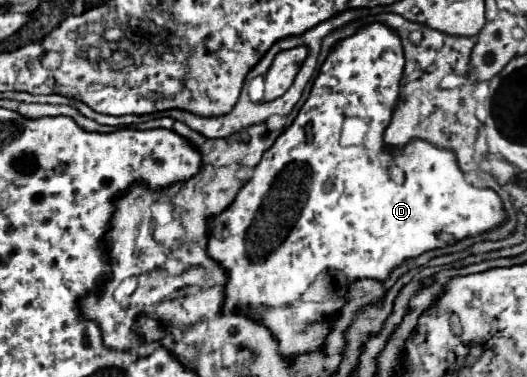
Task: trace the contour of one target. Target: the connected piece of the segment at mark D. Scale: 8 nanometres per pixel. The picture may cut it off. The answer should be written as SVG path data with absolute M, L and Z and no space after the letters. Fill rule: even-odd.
M373 23L373 25L367 25L363 27L359 33L355 33L353 37L347 37L345 41L339 41L335 45L335 49L329 53L329 57L325 59L325 63L321 65L319 69L319 75L317 79L313 81L313 89L311 89L311 95L309 99L303 103L299 115L295 117L295 121L277 137L277 141L273 143L271 149L265 151L261 163L255 167L255 173L253 177L241 187L241 191L237 193L235 201L227 207L227 211L223 211L219 217L213 217L211 219L211 225L209 225L209 243L207 243L207 253L219 261L227 271L229 271L229 283L227 283L227 301L225 301L225 309L243 309L245 313L249 315L259 315L259 319L263 319L263 323L275 333L275 337L279 339L279 351L285 353L285 355L299 355L299 353L305 353L305 351L313 351L317 349L325 335L329 333L329 325L323 321L327 315L335 315L345 299L341 297L341 291L357 277L375 277L379 281L383 281L393 267L397 267L403 259L407 257L417 257L421 255L423 251L429 251L429 249L435 249L435 247L443 247L447 243L455 243L463 237L469 237L469 235L477 235L477 233L483 233L491 227L495 227L497 223L501 223L505 219L505 211L501 207L501 199L495 191L489 191L489 189L477 189L473 185L469 185L461 173L461 169L457 167L457 161L455 161L455 155L451 151L445 151L445 149L439 149L439 147L433 147L425 141L411 141L401 153L385 153L383 151L383 141L381 141L381 135L383 135L383 129L387 127L389 119L391 119L391 113L393 113L393 107L397 103L397 97L399 97L399 81L401 81L401 75L403 75L403 47L401 47L401 39L389 31L389 27L381 25L381 23ZM345 117L361 117L361 119L367 119L367 125L369 125L369 133L365 137L365 143L363 145L357 145L357 147L343 147L339 143L339 131L341 131L341 125L343 125L343 119Z

